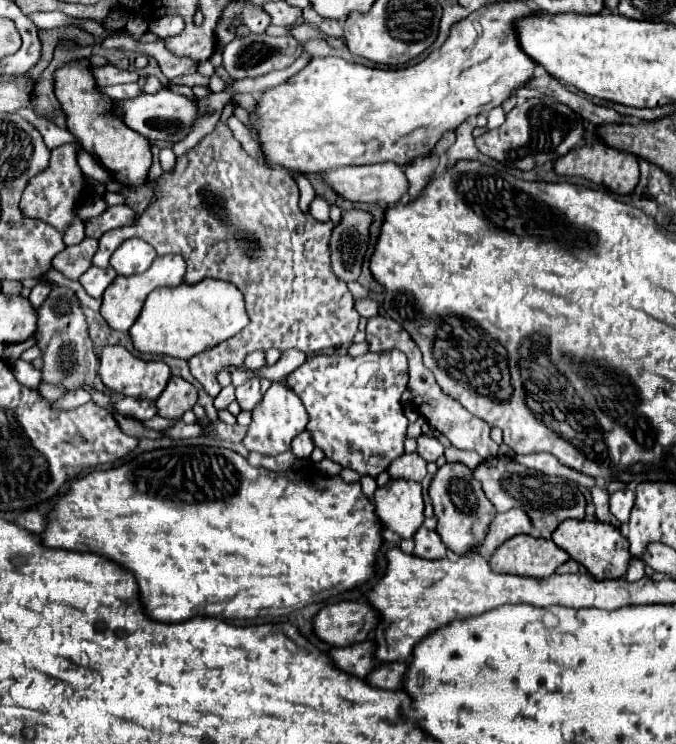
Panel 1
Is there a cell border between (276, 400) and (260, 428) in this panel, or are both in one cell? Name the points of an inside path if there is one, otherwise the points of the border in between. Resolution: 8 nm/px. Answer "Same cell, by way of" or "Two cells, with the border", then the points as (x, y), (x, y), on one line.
Same cell, by way of (268, 413)

